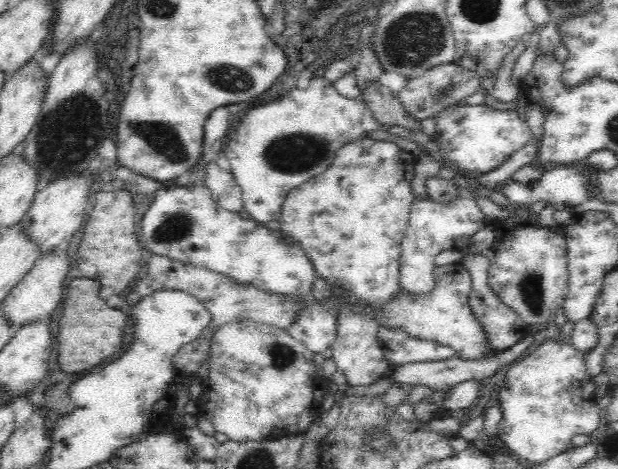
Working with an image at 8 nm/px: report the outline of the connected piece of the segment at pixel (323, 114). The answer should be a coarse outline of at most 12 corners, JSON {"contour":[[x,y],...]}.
{"contour":[[323,76],[252,108],[223,148],[242,207],[294,188],[380,128]]}

